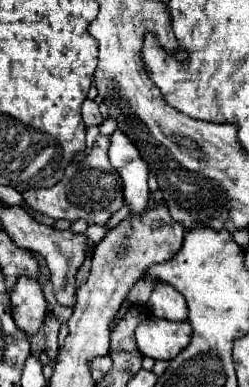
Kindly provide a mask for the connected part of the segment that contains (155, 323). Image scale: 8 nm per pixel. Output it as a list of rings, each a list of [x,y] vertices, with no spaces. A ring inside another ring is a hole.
[[[149,317],[135,329],[137,347],[151,359],[173,359],[191,341],[189,321],[167,321]]]

